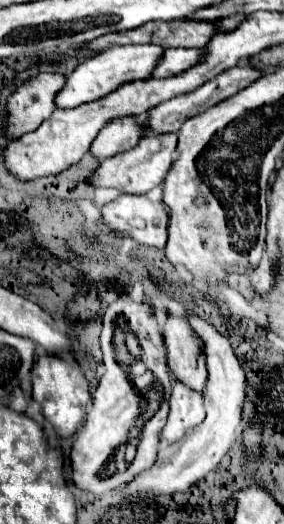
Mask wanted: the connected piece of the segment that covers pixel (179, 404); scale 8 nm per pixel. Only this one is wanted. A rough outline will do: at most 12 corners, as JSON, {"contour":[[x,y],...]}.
{"contour":[[176,381],[164,443],[176,443],[204,421],[202,393]]}

